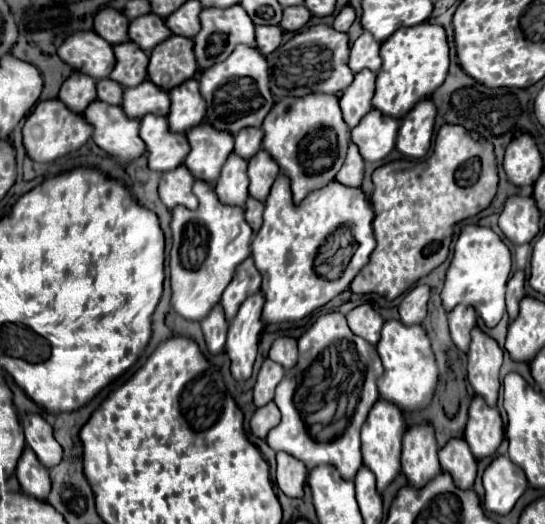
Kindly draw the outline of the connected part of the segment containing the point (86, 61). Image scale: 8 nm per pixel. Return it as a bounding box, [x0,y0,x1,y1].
[58,31,114,79]

